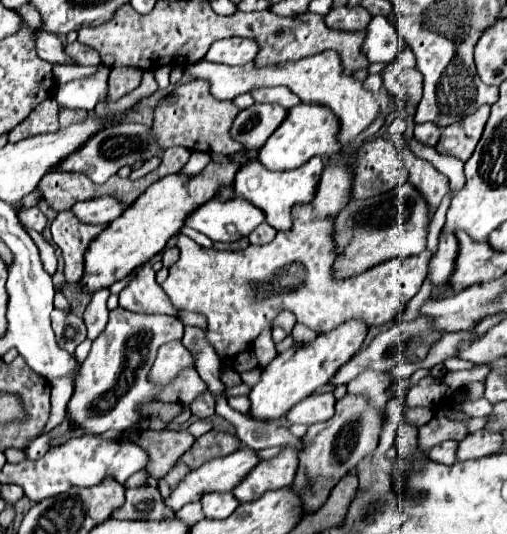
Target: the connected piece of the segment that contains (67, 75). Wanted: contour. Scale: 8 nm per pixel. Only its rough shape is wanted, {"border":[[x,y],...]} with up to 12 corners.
{"border":[[57,65],[53,67],[57,83],[87,77],[97,67]]}

